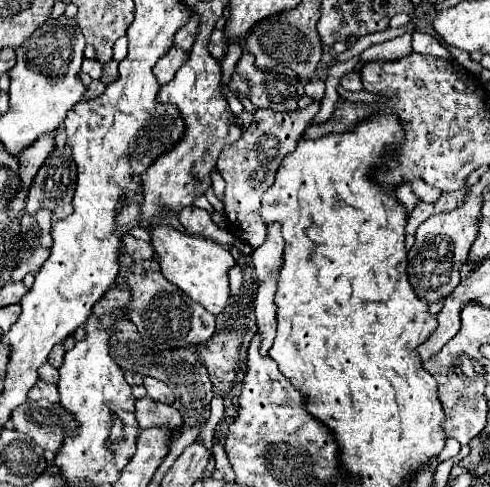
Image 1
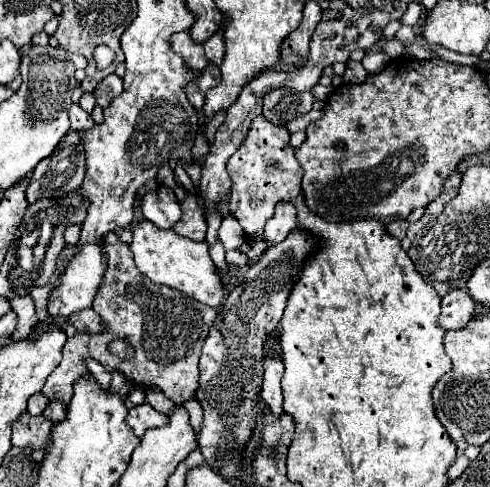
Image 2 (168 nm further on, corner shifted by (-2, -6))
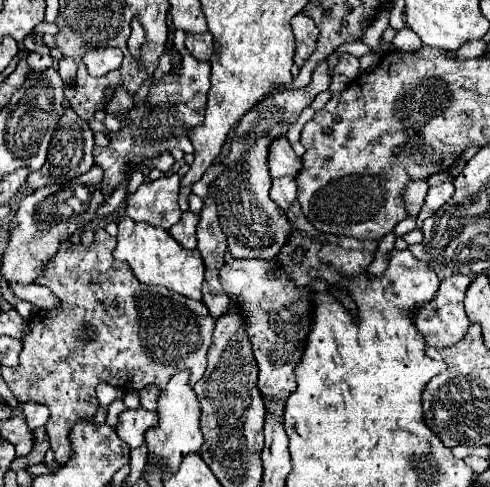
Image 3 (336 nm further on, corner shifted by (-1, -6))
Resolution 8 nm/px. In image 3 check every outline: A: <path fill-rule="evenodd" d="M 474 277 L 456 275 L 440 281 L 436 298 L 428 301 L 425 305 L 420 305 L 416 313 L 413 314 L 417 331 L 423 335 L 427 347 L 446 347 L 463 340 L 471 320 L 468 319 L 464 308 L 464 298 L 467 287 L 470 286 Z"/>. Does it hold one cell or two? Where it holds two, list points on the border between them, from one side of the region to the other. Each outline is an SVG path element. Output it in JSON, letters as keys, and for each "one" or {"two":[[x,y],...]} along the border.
{"A":"one"}

